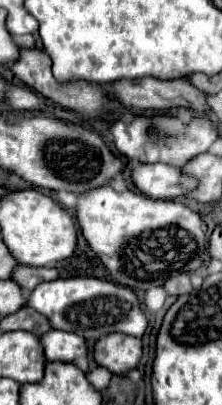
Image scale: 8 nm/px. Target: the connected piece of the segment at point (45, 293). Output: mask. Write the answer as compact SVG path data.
M70 277L40 283L34 293L30 293L28 305L46 315L54 329L72 331L88 341L98 341L110 333L142 337L148 329L146 311L130 287L96 277Z

